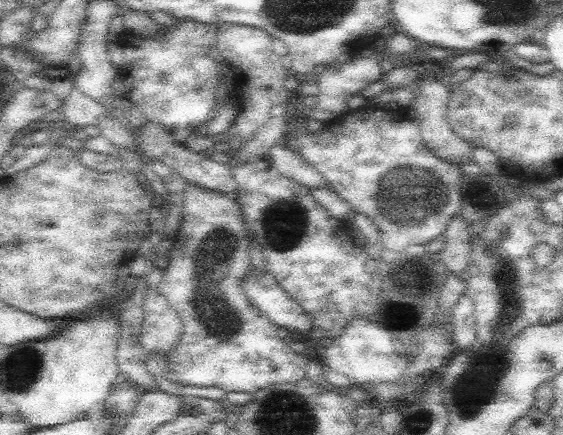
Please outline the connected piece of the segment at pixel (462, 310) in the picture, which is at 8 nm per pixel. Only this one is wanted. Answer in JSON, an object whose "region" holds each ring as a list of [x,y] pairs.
{"region":[[[466,293],[452,311],[453,341],[458,349],[467,349],[477,340],[475,303]]]}

